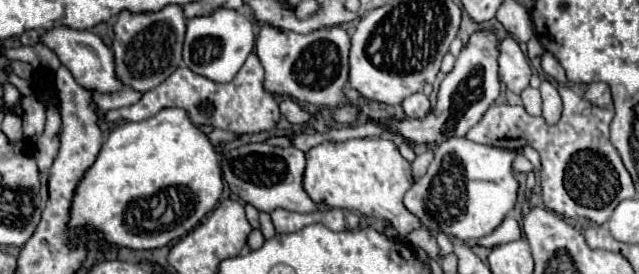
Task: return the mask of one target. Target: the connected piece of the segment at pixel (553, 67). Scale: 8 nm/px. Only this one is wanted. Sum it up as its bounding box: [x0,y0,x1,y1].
[541,52,567,84]

